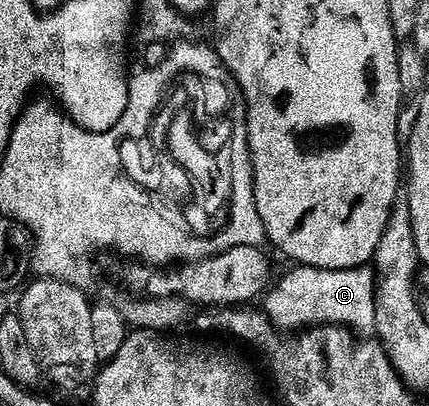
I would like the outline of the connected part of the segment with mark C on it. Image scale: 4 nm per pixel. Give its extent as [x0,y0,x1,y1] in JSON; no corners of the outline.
[264,265,378,336]

